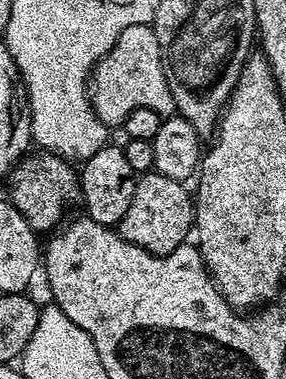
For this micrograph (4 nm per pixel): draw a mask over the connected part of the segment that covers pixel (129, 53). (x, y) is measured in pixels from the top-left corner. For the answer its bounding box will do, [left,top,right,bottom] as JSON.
[88,24,175,127]

